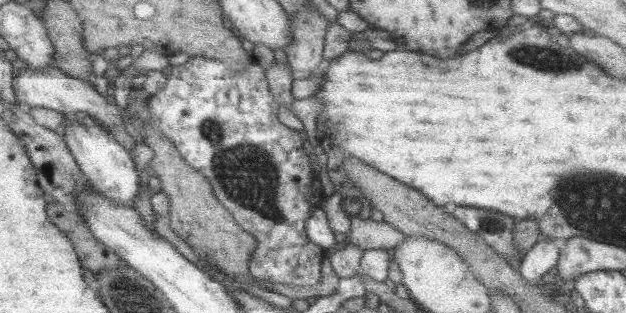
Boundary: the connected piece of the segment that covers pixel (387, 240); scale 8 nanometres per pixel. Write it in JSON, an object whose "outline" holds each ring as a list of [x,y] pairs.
{"outline":[[[353,217],[353,225],[346,240],[347,247],[356,247],[362,251],[367,249],[393,250],[404,240],[396,227],[390,226],[386,221],[372,221]]]}

